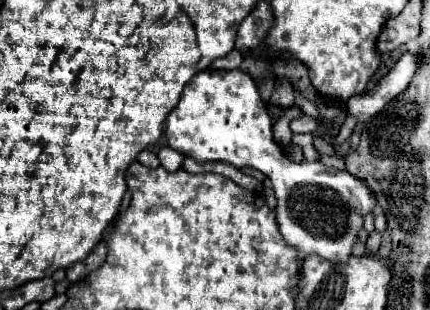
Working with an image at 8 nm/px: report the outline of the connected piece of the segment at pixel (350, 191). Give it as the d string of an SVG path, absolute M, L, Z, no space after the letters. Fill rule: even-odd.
M205 69L197 73L183 89L181 99L177 107L169 113L167 125L165 125L167 145L181 151L183 155L189 155L197 159L199 163L205 161L225 161L241 167L255 167L263 175L271 179L277 207L277 225L283 235L283 239L299 253L299 255L319 255L325 259L335 259L337 263L347 263L353 251L353 245L359 237L359 231L363 229L363 219L367 213L373 211L377 205L377 195L369 191L369 185L351 175L349 171L339 171L333 167L325 167L319 161L307 161L295 163L287 157L285 149L275 141L273 137L273 119L267 111L267 105L261 99L259 87L255 85L253 77L247 75L241 69Z

